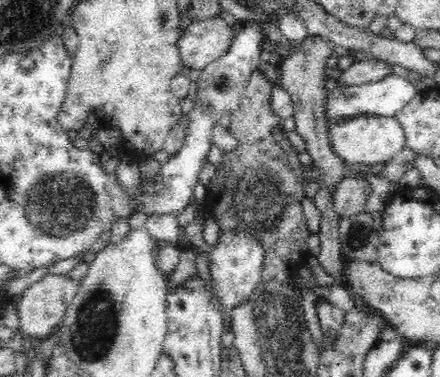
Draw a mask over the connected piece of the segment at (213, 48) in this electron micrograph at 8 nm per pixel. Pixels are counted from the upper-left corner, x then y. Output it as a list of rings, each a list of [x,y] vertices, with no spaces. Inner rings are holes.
[[[220,16],[192,21],[181,32],[178,48],[182,65],[202,70],[223,57],[231,47],[238,28],[231,27]]]

